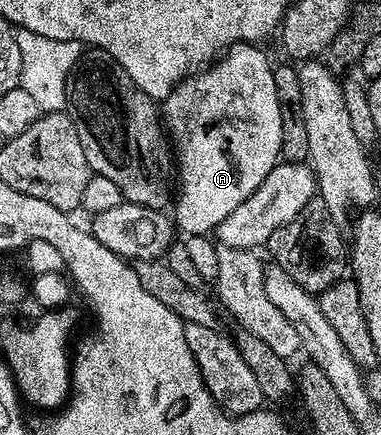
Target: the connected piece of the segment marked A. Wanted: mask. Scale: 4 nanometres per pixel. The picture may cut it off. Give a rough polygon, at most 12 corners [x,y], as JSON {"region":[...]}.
{"region":[[237,42],[162,102],[174,222],[211,235],[281,161],[274,66]]}

